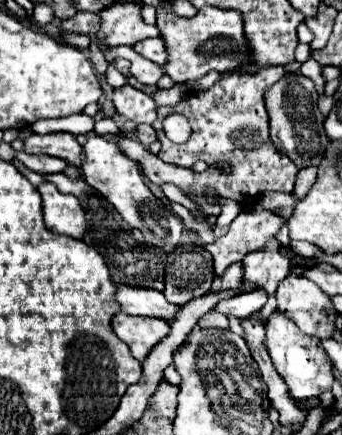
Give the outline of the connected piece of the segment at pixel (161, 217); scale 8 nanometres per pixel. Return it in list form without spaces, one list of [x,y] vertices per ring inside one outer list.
[[[87,139],[81,159],[81,173],[87,183],[95,187],[107,201],[111,201],[113,207],[121,213],[121,217],[127,221],[127,225],[139,229],[149,245],[179,245],[183,221],[147,189],[139,165],[127,159],[115,147],[115,143],[109,143],[105,139]]]

